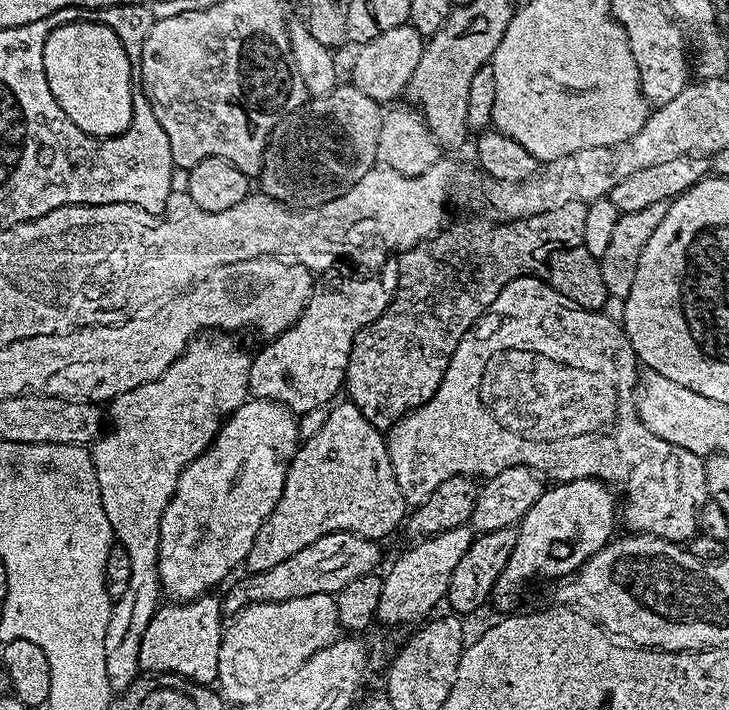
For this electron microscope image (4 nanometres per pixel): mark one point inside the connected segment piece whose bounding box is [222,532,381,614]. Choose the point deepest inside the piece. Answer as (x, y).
(326, 567)

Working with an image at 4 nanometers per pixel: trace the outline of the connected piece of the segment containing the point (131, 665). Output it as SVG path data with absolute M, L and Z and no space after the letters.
M204 334L192 341L187 348L184 349L183 355L179 356L169 368L161 374L157 380L146 382L142 386L138 386L134 390L130 390L126 394L116 396L110 401L112 408L112 420L116 425L112 429L105 431L91 445L90 451L92 461L94 462L94 470L96 477L100 483L100 497L102 498L102 510L106 510L106 518L112 527L112 535L115 543L122 545L126 550L126 554L130 554L130 586L126 589L126 594L122 594L120 600L115 601L111 605L112 613L108 619L106 626L106 678L110 682L113 693L119 694L125 692L127 688L141 675L140 663L138 662L138 650L142 650L142 634L146 634L146 626L150 626L150 618L154 618L156 609L162 604L162 589L160 586L160 567L158 566L158 558L160 557L160 523L162 522L162 514L166 510L166 506L171 502L172 497L176 494L176 487L180 481L180 475L186 470L186 466L191 464L193 460L207 450L214 443L216 436L220 433L220 426L228 419L232 413L236 412L245 400L249 399L248 379L250 378L250 366L252 365L252 356L244 353L238 345L226 334Z

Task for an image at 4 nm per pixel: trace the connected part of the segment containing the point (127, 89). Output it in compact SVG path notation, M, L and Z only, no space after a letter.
M62 24L53 27L46 38L44 47L44 69L46 82L64 113L87 136L121 136L132 124L132 76L134 80L133 61L126 58L122 42L104 24Z

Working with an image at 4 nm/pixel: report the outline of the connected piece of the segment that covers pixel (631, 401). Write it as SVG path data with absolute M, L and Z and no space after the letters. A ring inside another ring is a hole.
M519 276L510 281L464 335L458 350L454 350L434 398L421 408L413 408L387 433L388 457L405 501L412 506L422 503L446 478L487 478L507 468L530 468L552 482L602 480L609 486L620 484L622 524L629 533L657 536L679 545L697 535L698 517L709 503L705 457L658 438L641 422L636 411L636 351L623 327L604 314L565 302L560 293L536 276ZM496 348L550 354L552 358L598 370L616 380L620 390L618 436L536 440L514 430L510 424L506 426L500 418L486 414L480 408L480 368Z

